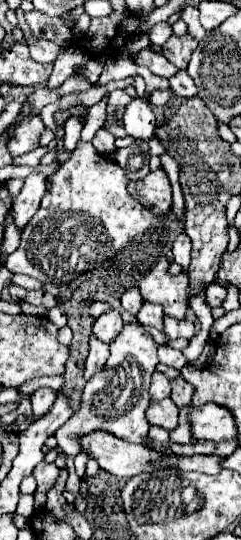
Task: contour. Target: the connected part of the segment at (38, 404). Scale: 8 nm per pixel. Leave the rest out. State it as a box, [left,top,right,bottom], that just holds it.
[32,388,56,420]

